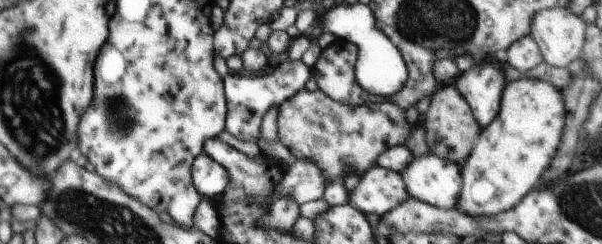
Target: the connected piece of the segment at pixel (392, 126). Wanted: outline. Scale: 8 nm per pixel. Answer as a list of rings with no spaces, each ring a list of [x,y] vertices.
[[[303,87],[289,99],[282,101],[277,108],[277,137],[290,151],[291,159],[314,163],[329,183],[343,181],[351,173],[357,177],[361,176],[369,168],[377,165],[378,157],[386,149],[403,146],[409,135],[409,124],[405,121],[405,111],[395,105],[394,101],[386,99],[373,101],[369,106],[352,106],[327,97],[327,94],[324,94],[321,89],[307,91]]]

